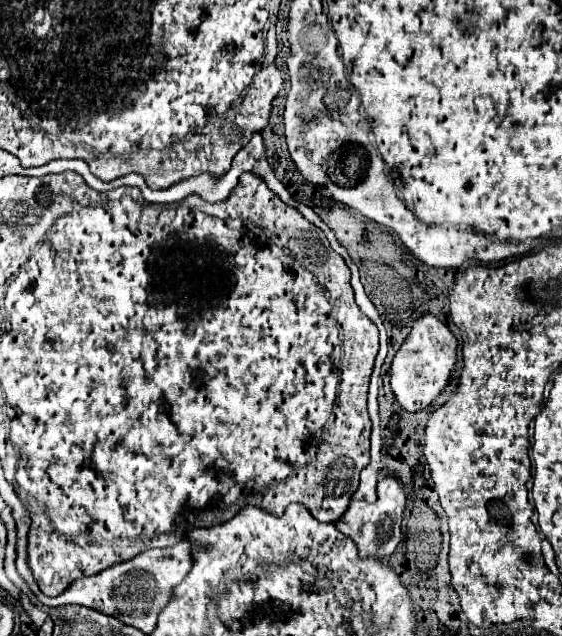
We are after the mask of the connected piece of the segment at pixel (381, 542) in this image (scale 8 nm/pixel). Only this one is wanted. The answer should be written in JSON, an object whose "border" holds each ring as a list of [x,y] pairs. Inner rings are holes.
{"border":[[[385,473],[379,479],[377,495],[379,497],[375,503],[353,501],[353,505],[349,505],[347,513],[343,515],[341,523],[337,525],[337,529],[341,533],[345,533],[351,541],[355,541],[355,545],[359,549],[359,559],[375,557],[377,561],[381,561],[383,557],[393,555],[395,547],[401,541],[401,519],[403,519],[403,511],[407,505],[407,497],[405,497],[405,485],[399,479],[399,475],[397,473]]]}

